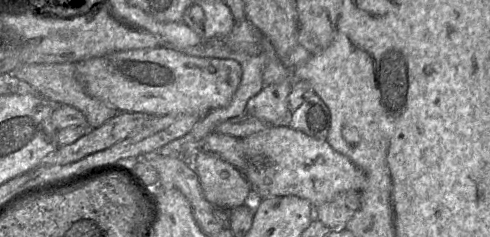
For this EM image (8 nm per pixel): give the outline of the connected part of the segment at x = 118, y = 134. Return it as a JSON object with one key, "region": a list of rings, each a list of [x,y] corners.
{"region":[[[119,112],[115,117],[105,122],[103,125],[92,129],[89,133],[83,135],[77,141],[72,144],[65,145],[62,147],[58,147],[58,149],[46,156],[40,164],[69,164],[76,161],[79,161],[85,158],[88,155],[93,153],[105,150],[117,142],[120,142],[132,134],[134,134],[142,124],[150,118],[150,116],[157,115],[149,115],[146,113],[128,113],[128,112]]]}

